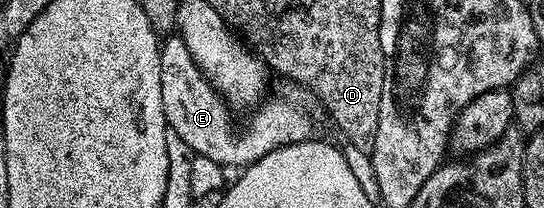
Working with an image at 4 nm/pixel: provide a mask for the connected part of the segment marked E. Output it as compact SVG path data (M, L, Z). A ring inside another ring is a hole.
M169 36L160 43L160 47L159 92L163 95L165 124L179 134L194 155L207 157L224 168L244 168L267 156L275 148L307 142L314 137L313 122L308 112L289 98L266 97L252 111L254 114L245 126L245 134L236 130L233 127L233 114L229 111L232 110L230 103L205 79L205 73L197 67L191 52L187 52L185 41L180 36Z

